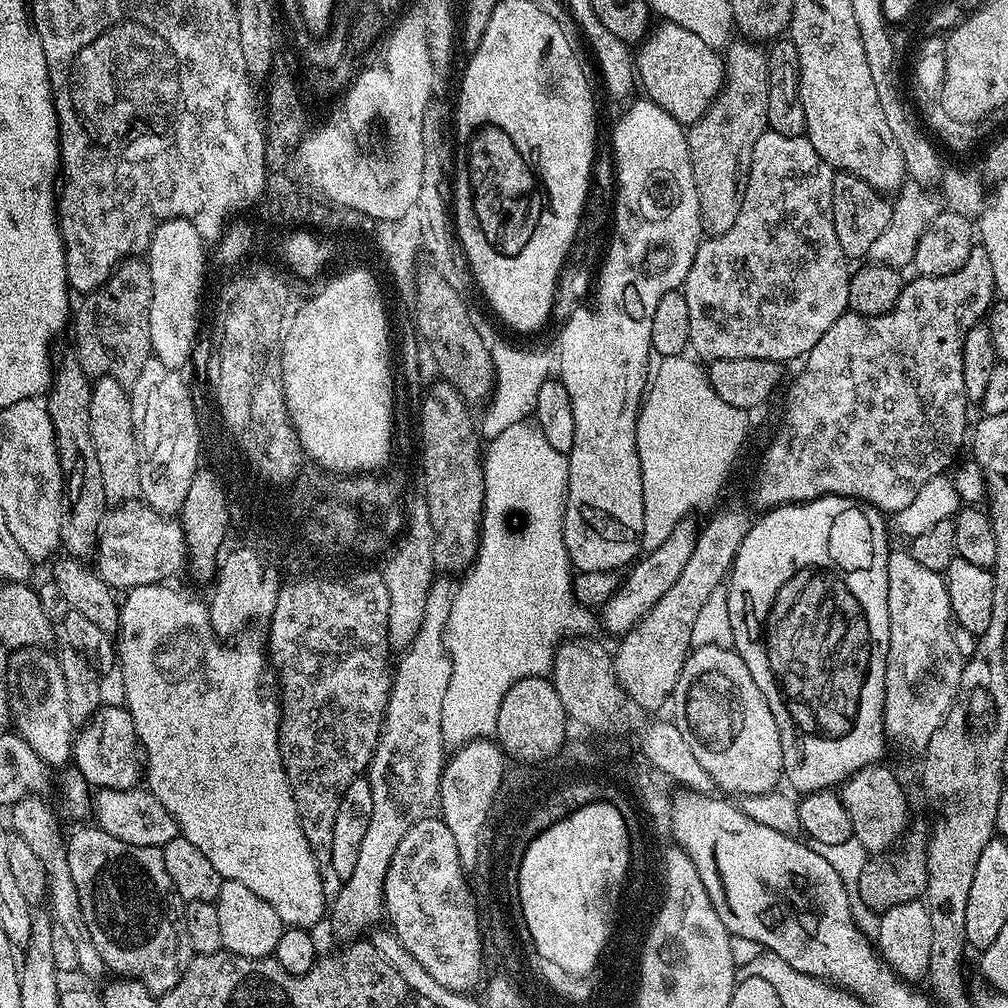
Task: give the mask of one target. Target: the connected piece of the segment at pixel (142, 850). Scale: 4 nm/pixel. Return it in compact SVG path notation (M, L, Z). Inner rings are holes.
M98 826L74 829L67 833L66 843L70 874L78 890L82 918L94 946L98 946L98 954L102 954L105 969L109 973L116 972L112 974L117 977L142 982L153 994L163 994L178 986L194 953L190 938L186 938L184 904L174 890L174 882L170 882L170 874L166 874L163 851L157 846L134 846L122 842L122 838L106 834Z

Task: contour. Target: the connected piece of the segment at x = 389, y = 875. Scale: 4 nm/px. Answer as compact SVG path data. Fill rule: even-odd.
M425 818L410 826L410 830L406 830L406 838L398 842L394 858L390 858L390 870L386 870L384 883L386 920L387 923L392 923L389 924L391 931L395 932L402 946L406 946L406 950L410 950L410 954L414 954L414 958L422 962L423 968L438 982L442 982L442 986L455 992L471 993L479 989L486 971L483 942L480 937L482 916L478 911L477 902L475 904L472 901L471 891L473 892L470 880L465 875L465 868L458 858L458 846L454 846L454 838L450 835L450 830L446 830L443 820Z

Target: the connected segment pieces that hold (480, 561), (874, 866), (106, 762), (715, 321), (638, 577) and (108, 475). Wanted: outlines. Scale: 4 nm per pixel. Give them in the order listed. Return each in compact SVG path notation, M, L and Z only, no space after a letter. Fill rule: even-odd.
M531 419L514 422L498 434L487 445L482 456L484 465L484 517L480 520L480 545L476 551L476 558L470 567L463 573L464 581L455 589L450 618L446 622L444 631L444 644L448 648L448 657L452 663L450 684L446 686L446 694L442 698L442 734L445 745L459 746L468 744L472 740L488 738L496 731L498 722L498 706L502 706L502 698L506 698L506 690L515 680L530 678L531 676L544 676L551 673L552 659L556 653L556 645L569 638L588 638L598 628L598 620L592 617L593 609L585 606L576 599L574 591L574 569L568 561L568 551L564 545L564 503L568 497L568 457L565 453L554 450L550 442L546 442L546 434Z
M913 823L905 831L894 850L887 853L886 858L872 858L858 878L856 892L858 899L877 914L890 906L900 906L902 902L919 900L926 890L928 875L926 874L926 854L928 853L929 833L922 825ZM888 859L888 860L884 860Z
M105 703L98 713L96 736L88 732L74 740L75 769L97 789L126 790L135 788L142 780L142 749L136 738L136 727L127 707Z
M765 130L754 142L754 150L746 164L746 179L742 184L740 209L734 226L726 230L726 234L705 239L694 254L694 262L690 266L690 274L686 274L682 291L686 298L686 306L690 309L690 338L688 343L691 351L705 361L721 360L722 358L762 358L763 360L796 360L807 356L808 351L816 345L818 338L838 322L838 318L849 311L850 298L850 261L845 256L842 246L838 246L838 234L834 234L834 214L832 213L832 178L834 169L821 158L818 150L808 141L807 135L787 136L771 130Z
M688 527L675 528L670 534L670 538L666 538L666 542L662 542L662 546L651 549L647 553L648 557L645 555L643 558L637 559L627 569L628 577L625 580L623 577L622 583L616 591L604 601L602 628L613 632L613 637L619 638L629 632L659 602L662 594L666 594L666 590L670 590L670 586L674 586L674 582L678 582L678 574L682 574L682 570L686 570L686 562L690 562L690 554L694 550L696 541L697 529Z
M101 376L93 383L90 398L90 434L94 438L94 450L98 454L98 466L102 466L102 486L106 486L108 501L135 501L140 496L140 451L134 434L132 398L129 389L112 376Z

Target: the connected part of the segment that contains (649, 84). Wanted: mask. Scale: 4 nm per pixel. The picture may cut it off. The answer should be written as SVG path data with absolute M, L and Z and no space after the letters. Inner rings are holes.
M657 23L635 49L634 61L639 87L644 87L643 95L685 126L702 118L724 84L723 55L706 46L698 34L677 24Z

